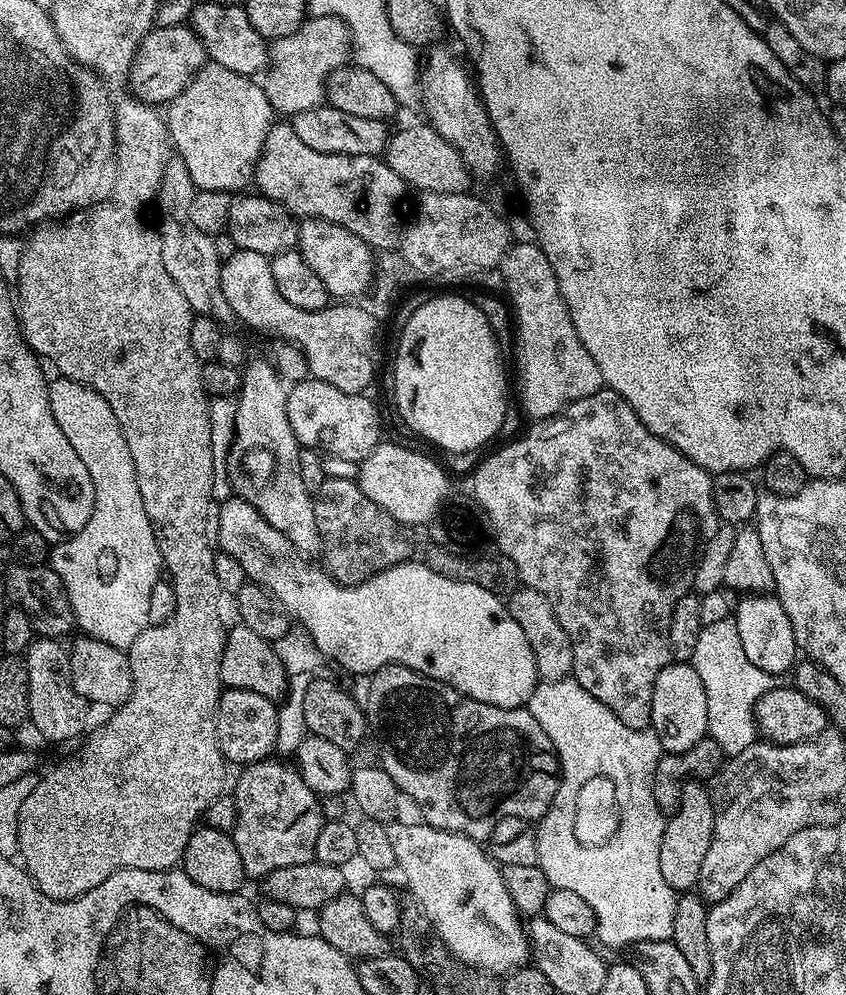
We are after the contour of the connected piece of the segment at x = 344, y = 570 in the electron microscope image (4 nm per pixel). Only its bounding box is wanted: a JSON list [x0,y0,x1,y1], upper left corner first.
[312,479,412,584]

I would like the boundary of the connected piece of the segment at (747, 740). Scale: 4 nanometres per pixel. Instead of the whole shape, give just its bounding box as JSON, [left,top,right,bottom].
[691,617,783,757]

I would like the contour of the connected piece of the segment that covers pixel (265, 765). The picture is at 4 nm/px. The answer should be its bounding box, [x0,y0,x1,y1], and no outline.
[230,759,326,878]

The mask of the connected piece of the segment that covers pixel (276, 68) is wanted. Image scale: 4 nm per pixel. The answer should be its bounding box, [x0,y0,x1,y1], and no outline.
[262,16,353,118]

